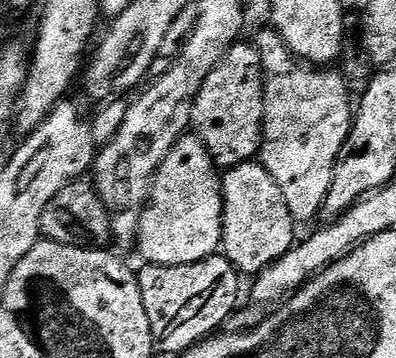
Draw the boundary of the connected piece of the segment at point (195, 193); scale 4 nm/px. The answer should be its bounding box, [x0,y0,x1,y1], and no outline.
[138,132,224,266]

